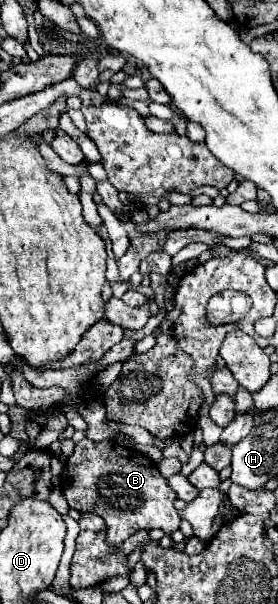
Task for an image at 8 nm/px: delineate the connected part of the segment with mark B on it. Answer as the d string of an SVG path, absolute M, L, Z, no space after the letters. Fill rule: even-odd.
M81 439L75 443L73 455L65 461L61 473L61 489L71 509L79 513L97 513L107 523L109 545L117 547L137 529L163 529L167 535L179 529L179 515L173 507L175 491L159 473L157 463L143 453L119 447L113 441Z

